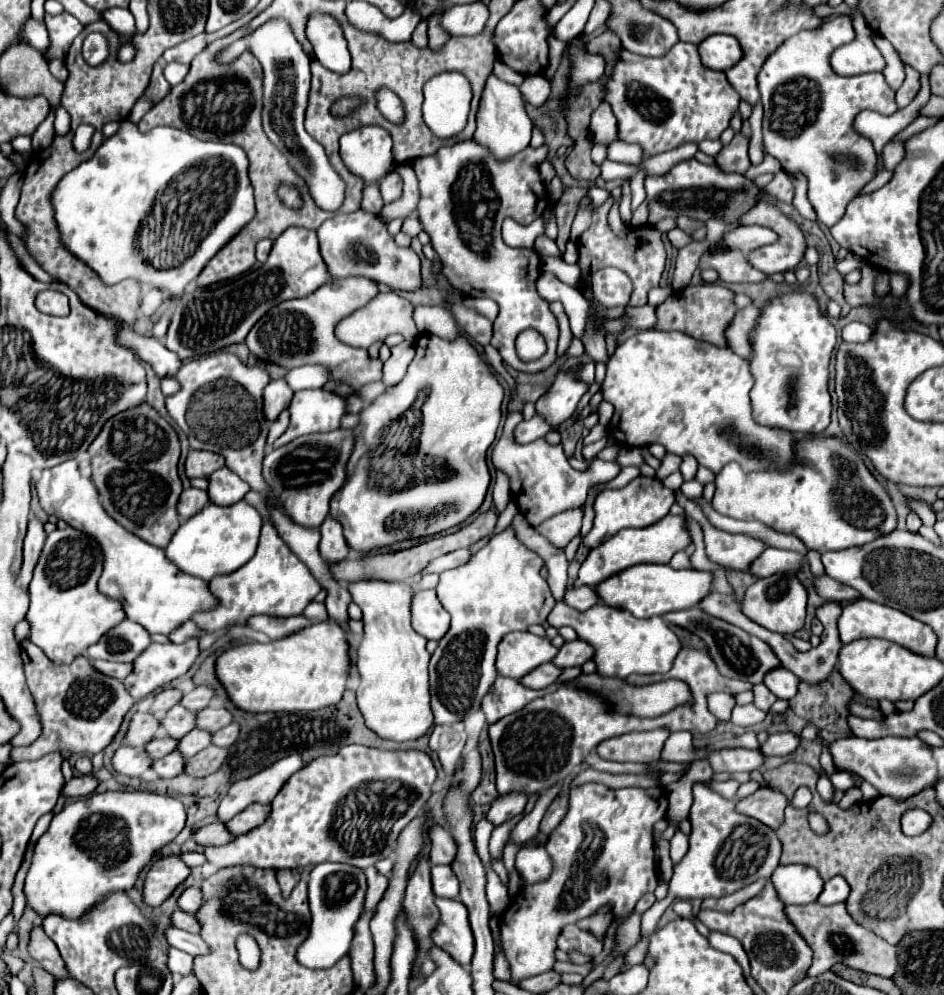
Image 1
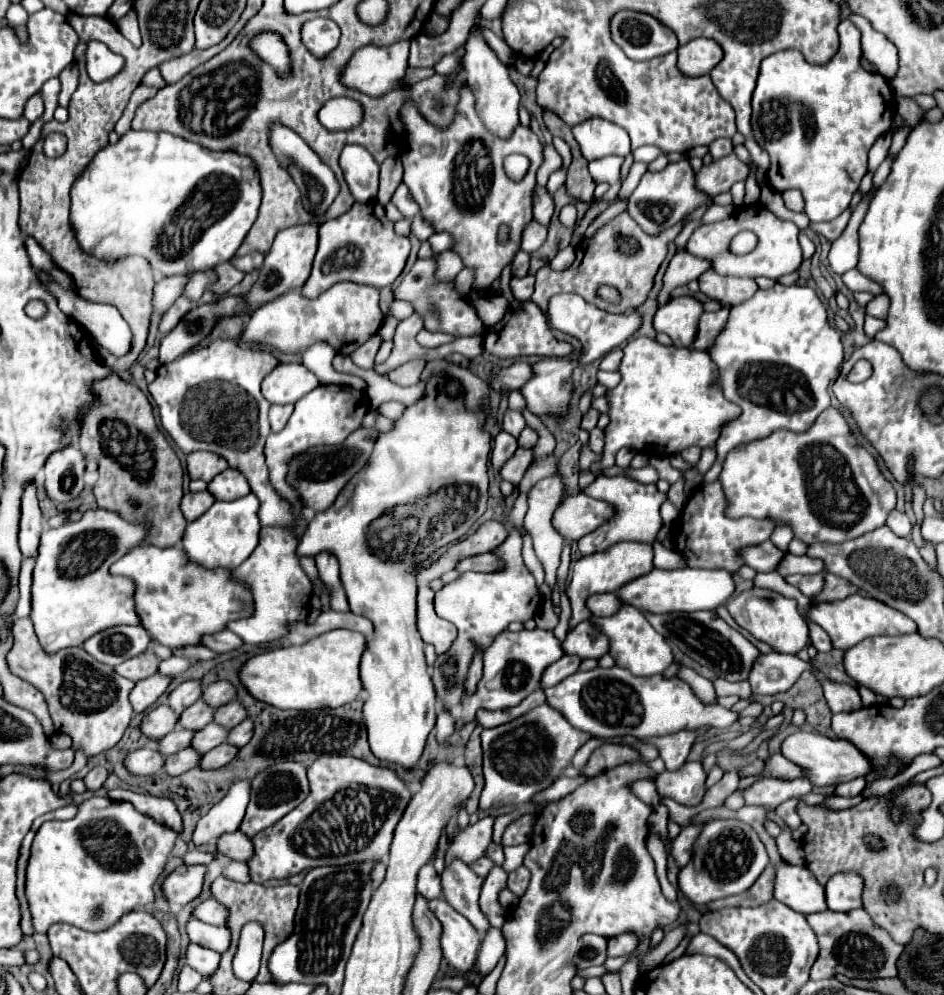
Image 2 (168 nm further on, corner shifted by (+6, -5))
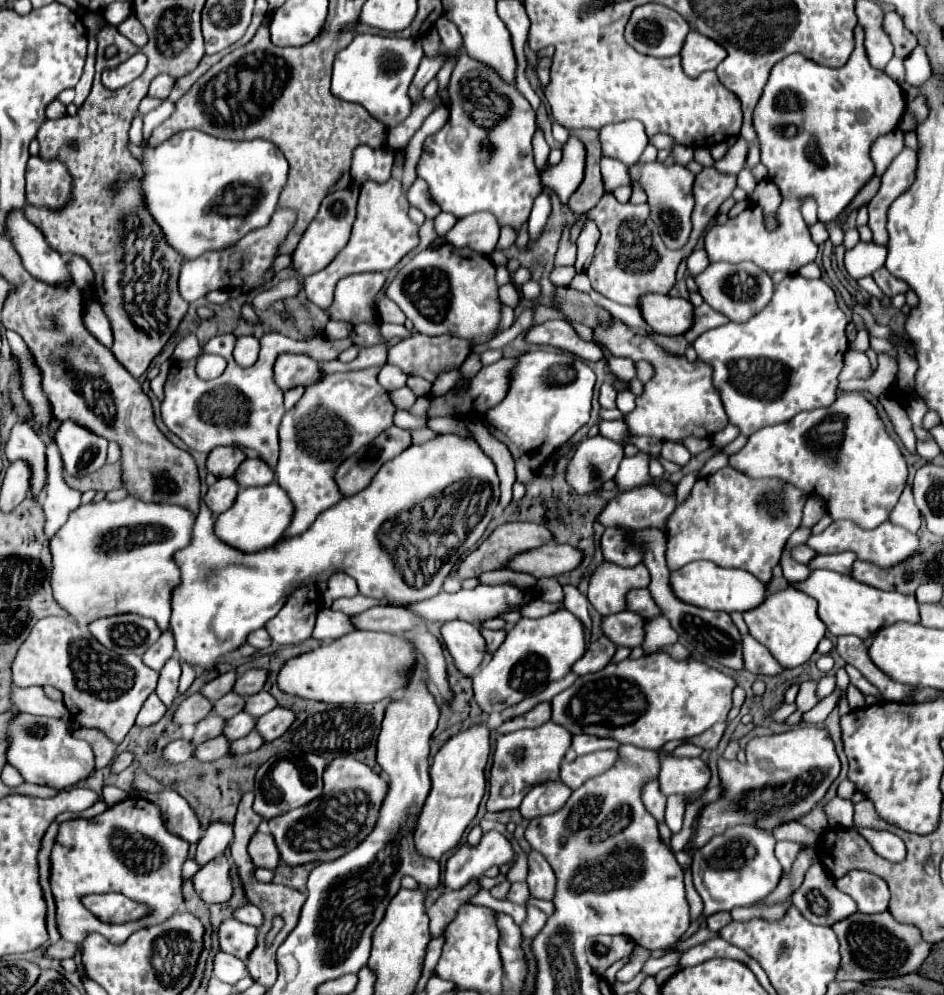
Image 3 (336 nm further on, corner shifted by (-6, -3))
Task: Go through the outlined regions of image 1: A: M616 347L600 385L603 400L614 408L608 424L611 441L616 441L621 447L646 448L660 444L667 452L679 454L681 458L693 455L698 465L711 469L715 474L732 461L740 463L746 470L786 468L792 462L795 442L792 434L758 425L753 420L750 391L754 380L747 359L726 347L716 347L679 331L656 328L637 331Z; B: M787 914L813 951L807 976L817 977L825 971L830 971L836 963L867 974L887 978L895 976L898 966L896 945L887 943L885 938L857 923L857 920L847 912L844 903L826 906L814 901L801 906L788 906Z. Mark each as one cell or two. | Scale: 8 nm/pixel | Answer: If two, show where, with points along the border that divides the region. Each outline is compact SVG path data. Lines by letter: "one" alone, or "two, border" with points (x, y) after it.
A: one
B: one

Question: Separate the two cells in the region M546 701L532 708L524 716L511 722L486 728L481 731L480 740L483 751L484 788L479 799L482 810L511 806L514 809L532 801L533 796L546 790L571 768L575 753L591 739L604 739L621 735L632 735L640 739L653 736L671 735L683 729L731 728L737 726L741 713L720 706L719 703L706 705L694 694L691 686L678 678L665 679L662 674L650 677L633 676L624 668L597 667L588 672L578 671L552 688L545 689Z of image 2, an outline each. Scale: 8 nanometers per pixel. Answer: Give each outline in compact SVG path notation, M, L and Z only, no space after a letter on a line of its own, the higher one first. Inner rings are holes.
M612 666L611 668L597 667L588 672L578 671L552 688L545 689L546 701L555 710L559 710L568 723L580 731L596 736L598 739L632 735L640 739L653 736L671 735L683 729L731 728L737 726L741 713L720 706L719 703L706 705L694 694L691 686L678 678L665 679L662 674L650 677L633 676L624 668Z
M547 701L511 722L482 730L484 788L479 808L511 806L516 809L532 801L533 796L565 774L565 768L571 768L575 753L591 739L596 739L596 736L573 727Z

